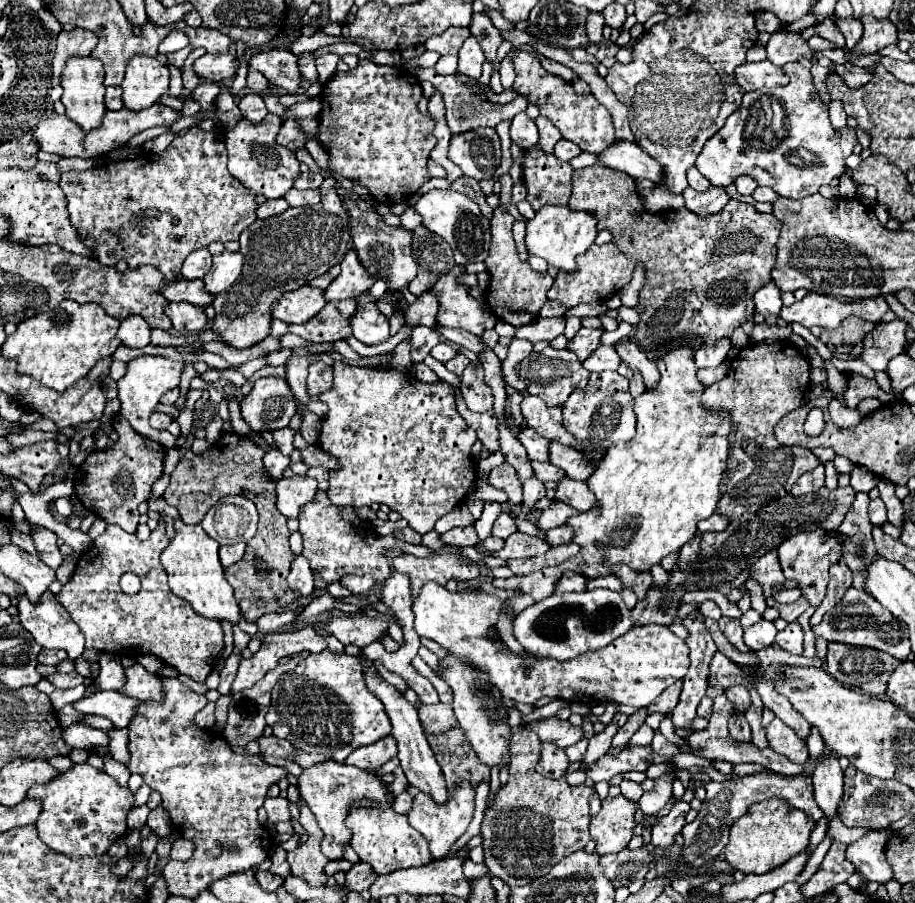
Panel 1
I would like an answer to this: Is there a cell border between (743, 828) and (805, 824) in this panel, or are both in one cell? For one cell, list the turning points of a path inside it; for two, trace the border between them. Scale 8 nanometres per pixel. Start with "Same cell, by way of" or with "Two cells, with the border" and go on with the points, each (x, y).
Same cell, by way of (775, 837)

